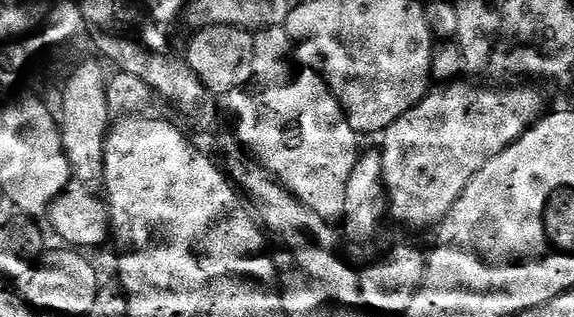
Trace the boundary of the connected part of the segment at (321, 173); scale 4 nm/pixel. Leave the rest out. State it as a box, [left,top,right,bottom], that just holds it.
[223,26,359,220]

